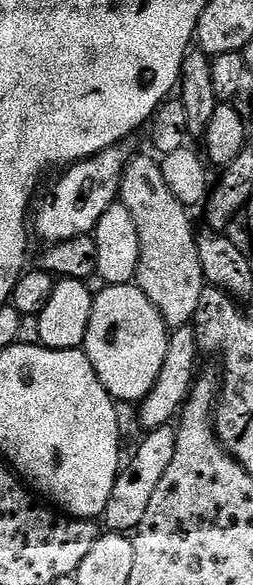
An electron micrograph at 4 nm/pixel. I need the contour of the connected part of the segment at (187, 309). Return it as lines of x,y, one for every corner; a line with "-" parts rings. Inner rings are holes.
134,155
126,164
121,174
119,203
131,210
131,218
135,218
135,230
139,230
139,266
135,281
137,287
143,290
143,294
147,294
147,298
156,306
170,329
183,328
192,321
199,306
201,292
207,285
197,253
195,227
193,228
192,222
189,221
190,213
185,205
179,202
179,198
175,198
175,194
167,190
160,163
152,155
149,156

